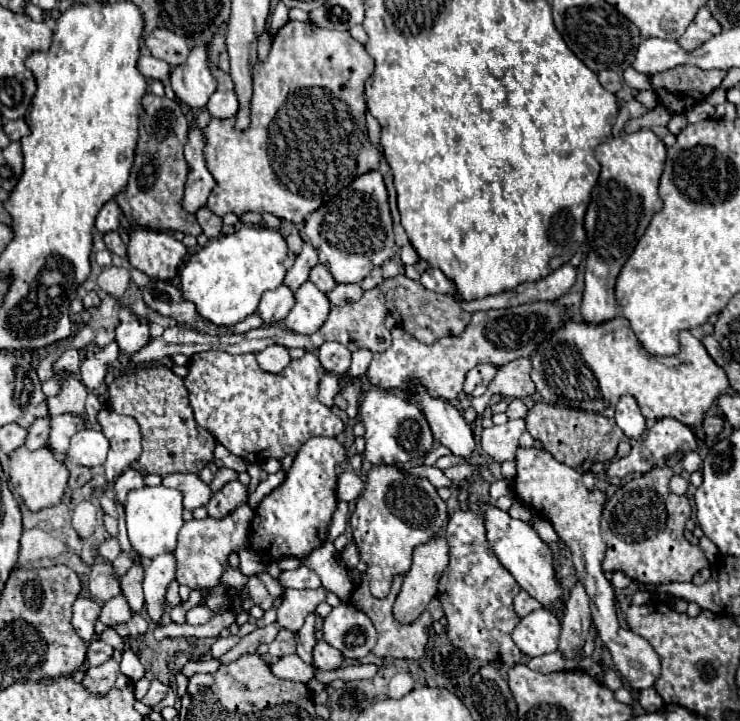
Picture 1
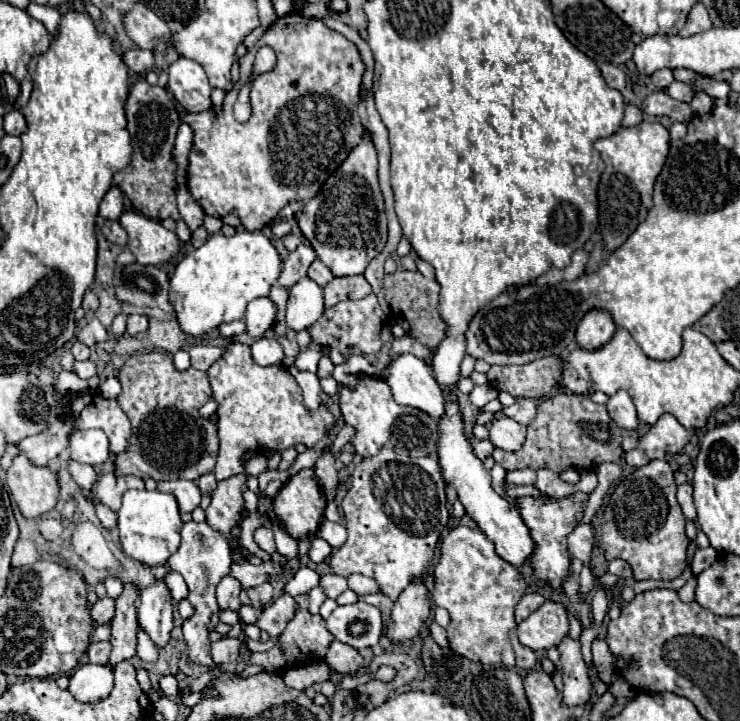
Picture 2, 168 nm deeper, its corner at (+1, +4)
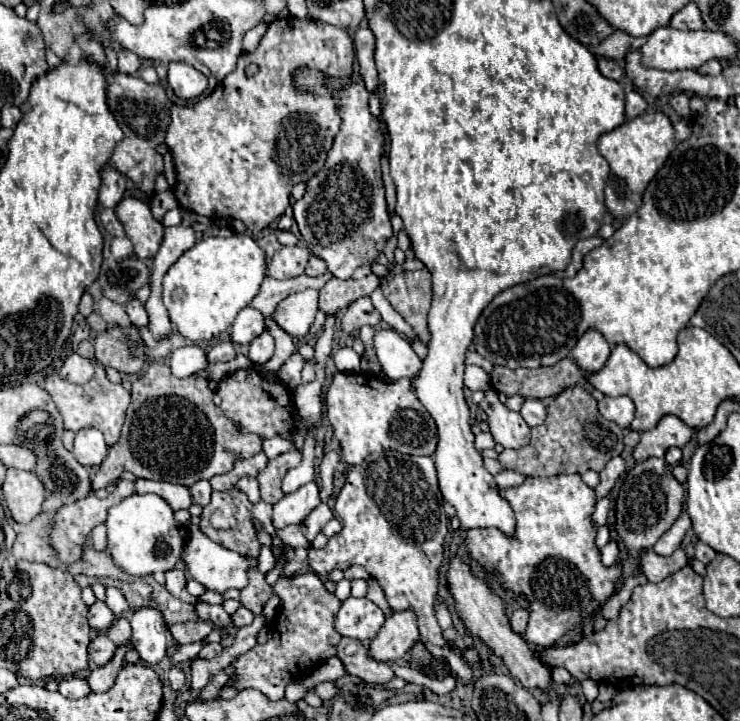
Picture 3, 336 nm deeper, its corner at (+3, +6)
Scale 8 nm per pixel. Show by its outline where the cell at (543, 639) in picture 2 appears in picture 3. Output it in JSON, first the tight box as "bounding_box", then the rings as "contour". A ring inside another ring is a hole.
{"bounding_box":[466,473,622,647],"contour":[[[578,473],[526,477],[518,487],[500,489],[500,497],[510,503],[516,515],[514,535],[504,535],[500,529],[470,529],[466,533],[468,555],[484,573],[494,575],[502,589],[528,601],[530,619],[524,639],[536,647],[552,647],[616,593],[622,563],[604,567],[600,561],[592,521],[596,493]]]}

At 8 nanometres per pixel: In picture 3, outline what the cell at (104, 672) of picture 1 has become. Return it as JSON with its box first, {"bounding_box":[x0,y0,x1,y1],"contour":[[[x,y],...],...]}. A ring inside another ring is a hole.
{"bounding_box":[58,677,90,699],"contour":[[[70,677],[70,679],[60,679],[58,691],[68,699],[80,699],[80,697],[86,697],[90,693],[90,687],[88,687],[86,679]]]}

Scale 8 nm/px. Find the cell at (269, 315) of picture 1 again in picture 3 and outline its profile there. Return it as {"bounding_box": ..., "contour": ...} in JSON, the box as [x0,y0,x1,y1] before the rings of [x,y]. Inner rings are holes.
{"bounding_box":[232,307,264,345],"contour":[[[244,307],[232,323],[232,341],[238,345],[250,345],[264,331],[264,315],[252,307]]]}

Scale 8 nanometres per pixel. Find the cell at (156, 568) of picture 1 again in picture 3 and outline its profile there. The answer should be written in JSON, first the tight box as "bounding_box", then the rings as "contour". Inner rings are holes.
{"bounding_box":[132,607,168,665],"contour":[[[142,607],[132,621],[132,647],[148,665],[156,665],[166,657],[168,627],[156,607]]]}

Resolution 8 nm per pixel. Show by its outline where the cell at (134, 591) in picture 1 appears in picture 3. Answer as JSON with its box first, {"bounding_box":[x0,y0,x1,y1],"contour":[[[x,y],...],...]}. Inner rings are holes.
{"bounding_box":[86,645,128,693],"contour":[[[124,645],[118,647],[114,659],[108,665],[90,671],[90,675],[88,675],[86,681],[88,681],[92,693],[104,693],[104,691],[108,691],[114,685],[114,679],[116,679],[120,667],[124,665],[124,653],[126,651],[128,651],[128,647],[124,647]]]}

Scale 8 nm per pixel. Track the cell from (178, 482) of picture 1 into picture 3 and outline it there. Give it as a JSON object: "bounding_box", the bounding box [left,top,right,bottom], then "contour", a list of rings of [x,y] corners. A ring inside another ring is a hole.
{"bounding_box":[134,479,192,511],"contour":[[[136,479],[134,481],[134,493],[154,493],[160,495],[174,511],[188,509],[192,505],[190,491],[182,485],[172,485],[166,481],[148,481],[148,479]]]}

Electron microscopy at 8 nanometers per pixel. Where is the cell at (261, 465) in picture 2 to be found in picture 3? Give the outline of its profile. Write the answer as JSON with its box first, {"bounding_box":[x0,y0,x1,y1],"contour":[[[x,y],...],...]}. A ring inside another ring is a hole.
{"bounding_box":[236,477,260,503],"contour":[[[244,477],[236,483],[236,487],[246,493],[246,497],[250,499],[250,503],[258,503],[260,501],[260,489],[258,489],[258,481],[256,479],[250,479],[250,477]]]}

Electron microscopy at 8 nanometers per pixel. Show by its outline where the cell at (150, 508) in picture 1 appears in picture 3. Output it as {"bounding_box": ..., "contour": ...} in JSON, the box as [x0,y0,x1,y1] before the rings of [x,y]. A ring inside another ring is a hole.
{"bounding_box":[106,493,186,577],"contour":[[[134,493],[134,495],[126,497],[122,503],[118,503],[116,507],[112,507],[106,517],[106,553],[114,559],[114,563],[122,571],[126,571],[128,575],[134,575],[134,577],[146,577],[146,575],[152,575],[158,571],[166,573],[166,571],[174,569],[176,563],[180,561],[180,553],[184,547],[184,535],[186,535],[186,529],[174,519],[174,511],[158,495]]]}

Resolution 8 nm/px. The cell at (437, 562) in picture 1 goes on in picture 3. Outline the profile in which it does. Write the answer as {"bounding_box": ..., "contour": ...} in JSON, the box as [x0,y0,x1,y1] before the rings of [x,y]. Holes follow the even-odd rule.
{"bounding_box":[368,611,420,663],"contour":[[[400,611],[386,619],[378,635],[370,641],[368,657],[384,663],[402,659],[420,639],[418,625],[412,611]]]}

